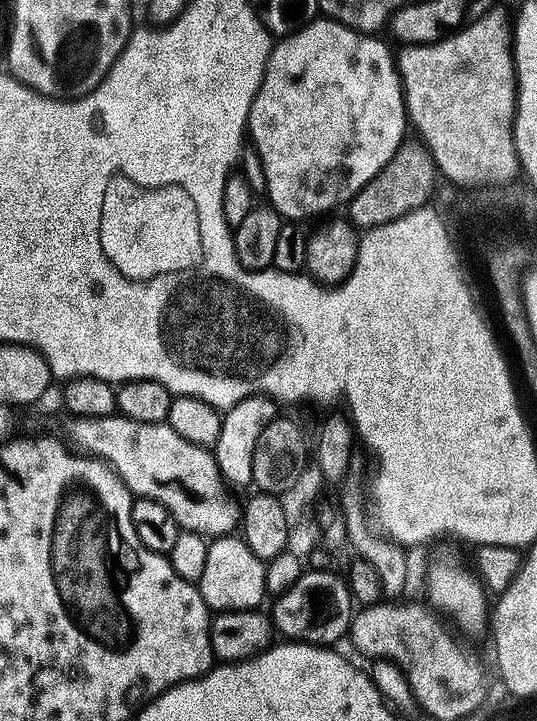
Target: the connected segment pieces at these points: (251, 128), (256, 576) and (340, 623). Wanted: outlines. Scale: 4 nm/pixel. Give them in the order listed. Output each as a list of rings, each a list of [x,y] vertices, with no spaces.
[[[317,18],[311,24],[299,28],[297,32],[291,32],[288,36],[277,39],[273,43],[272,53],[266,62],[260,89],[248,111],[246,136],[262,160],[266,182],[282,184],[284,170],[280,170],[280,168],[290,168],[290,176],[286,176],[286,178],[290,178],[290,200],[324,202],[326,214],[331,213],[338,208],[339,204],[340,207],[347,205],[348,201],[358,194],[358,190],[362,190],[362,186],[366,186],[366,182],[370,182],[370,178],[374,178],[374,174],[378,174],[378,170],[382,170],[382,166],[386,166],[386,162],[390,162],[390,158],[394,158],[394,154],[404,143],[406,139],[404,128],[409,127],[408,109],[404,107],[404,87],[400,81],[400,71],[396,69],[396,56],[379,40],[380,38],[376,34],[358,33],[345,24],[339,24],[337,20]]]
[[[239,535],[215,537],[206,550],[206,566],[198,582],[206,606],[213,613],[259,609],[266,597],[264,566],[265,561],[260,560]]]
[[[332,570],[305,571],[298,578],[298,582],[294,582],[294,586],[290,586],[290,590],[279,593],[273,600],[276,601],[272,604],[270,619],[275,631],[279,633],[279,635],[281,632],[281,634],[284,635],[281,637],[287,638],[289,641],[332,646],[335,645],[335,640],[340,640],[343,636],[345,639],[345,637],[349,635],[354,615],[354,601],[352,599],[351,590],[348,588],[343,575],[335,576]]]

